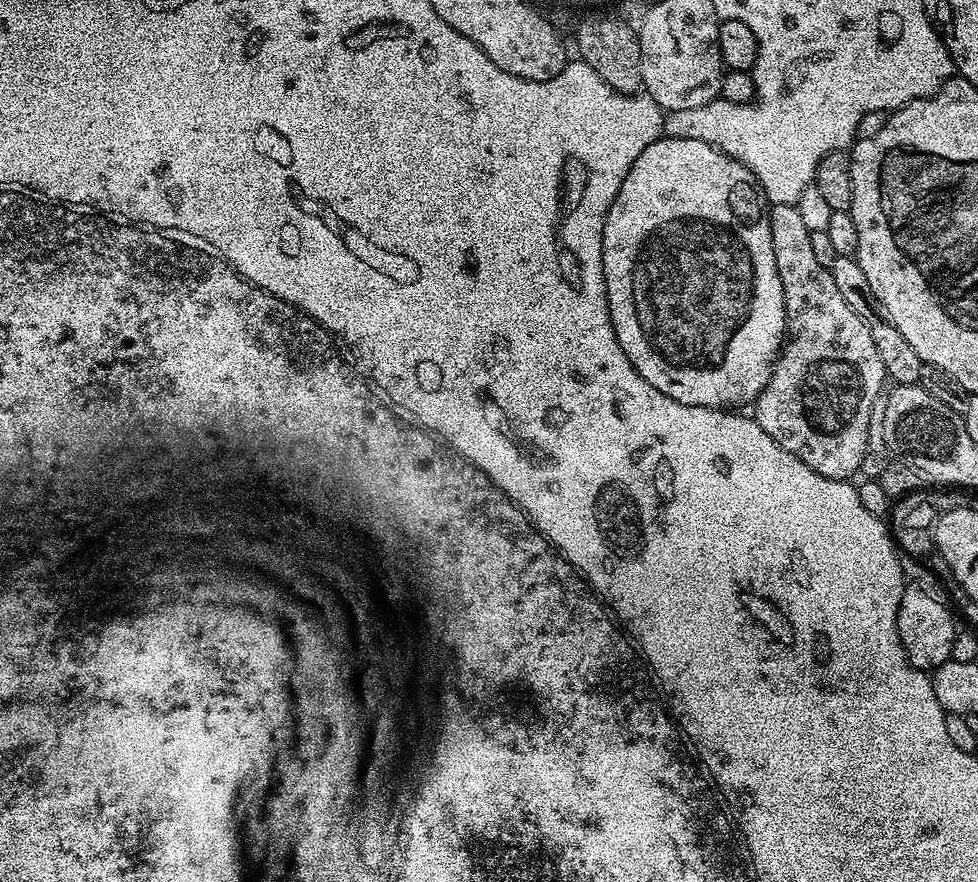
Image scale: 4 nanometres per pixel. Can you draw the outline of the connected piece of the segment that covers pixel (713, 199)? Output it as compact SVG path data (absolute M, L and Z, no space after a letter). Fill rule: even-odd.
M667 136L655 140L646 146L646 150L642 150L642 154L638 154L602 226L602 270L614 334L618 338L618 346L622 346L634 370L638 370L638 374L642 374L642 378L646 378L654 390L662 390L662 394L686 406L736 410L741 407L739 404L751 405L755 402L766 382L770 382L770 374L786 339L788 319L784 309L782 278L778 278L778 265L774 263L774 241L770 238L770 205L756 183L754 174L750 174L743 162L710 146L704 138L695 140L692 136Z

